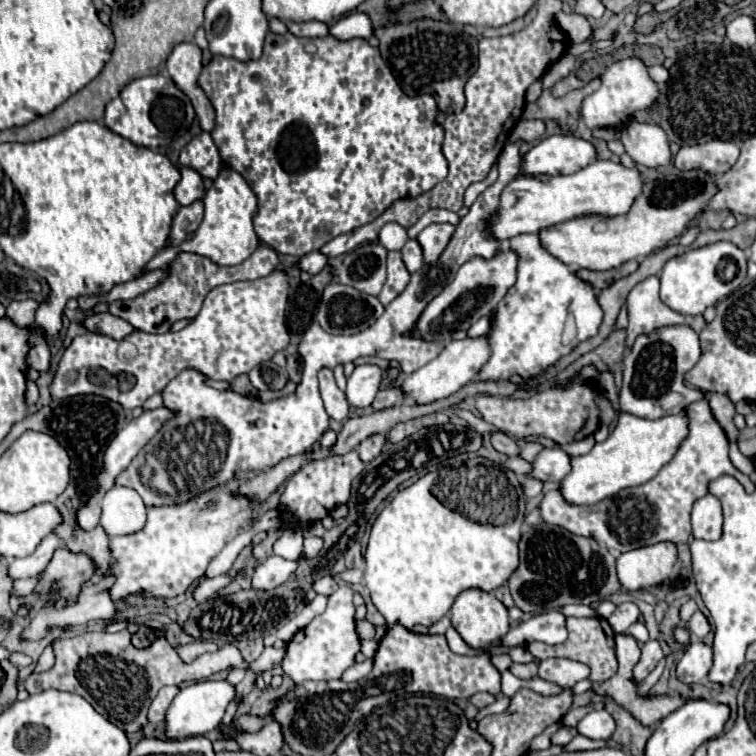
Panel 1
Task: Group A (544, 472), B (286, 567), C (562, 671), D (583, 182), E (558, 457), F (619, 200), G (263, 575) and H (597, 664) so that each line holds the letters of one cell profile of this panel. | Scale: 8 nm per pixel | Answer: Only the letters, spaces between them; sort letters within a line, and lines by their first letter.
A E
B G
C
D F
H

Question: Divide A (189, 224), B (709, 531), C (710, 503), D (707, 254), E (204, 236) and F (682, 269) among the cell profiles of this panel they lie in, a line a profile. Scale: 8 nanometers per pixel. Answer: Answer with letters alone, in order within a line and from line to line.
A
B C
D F
E

